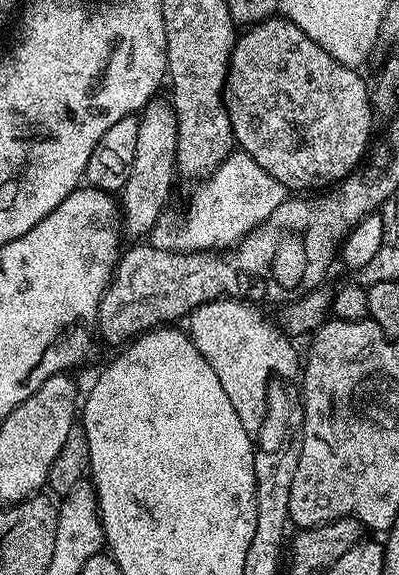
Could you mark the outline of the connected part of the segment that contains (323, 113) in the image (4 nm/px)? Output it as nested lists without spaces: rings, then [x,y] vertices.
[[[284,16],[266,18],[264,22],[255,22],[248,28],[242,29],[238,33],[237,42],[233,45],[229,61],[229,75],[225,81],[225,111],[231,120],[233,140],[239,147],[240,153],[251,156],[251,160],[255,160],[255,164],[259,164],[259,168],[263,168],[263,172],[267,172],[272,178],[279,180],[279,184],[283,184],[286,191],[289,192],[309,192],[312,191],[309,189],[316,182],[325,186],[328,182],[337,184],[341,179],[348,178],[358,169],[357,165],[360,164],[361,157],[364,156],[365,149],[369,146],[369,137],[373,134],[373,118],[375,119],[375,111],[371,105],[370,87],[368,85],[365,87],[364,80],[357,74],[360,73],[354,67],[339,64],[339,60],[335,60],[330,54],[323,52],[323,48],[319,48],[319,44],[315,44],[315,40],[311,40],[311,36],[307,36],[307,32],[303,32],[301,28]]]

